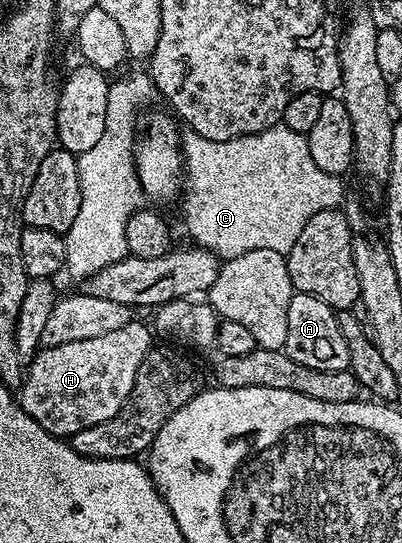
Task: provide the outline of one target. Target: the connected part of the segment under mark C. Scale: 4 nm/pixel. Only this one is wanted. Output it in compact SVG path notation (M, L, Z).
M274 124L259 134L215 142L199 134L186 131L181 145L183 155L183 191L180 193L181 212L185 215L185 228L193 235L192 243L198 248L211 250L222 261L247 254L247 250L275 250L288 254L295 246L295 238L303 226L319 210L340 209L347 193L342 177L332 176L311 159L309 138L304 132L287 130L285 124Z

